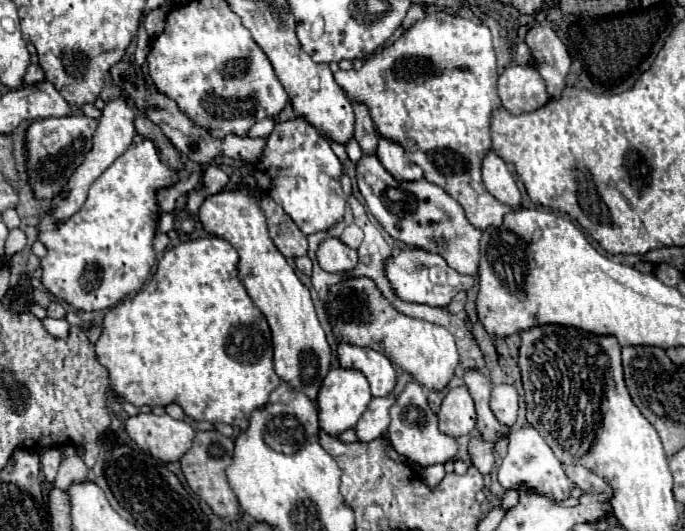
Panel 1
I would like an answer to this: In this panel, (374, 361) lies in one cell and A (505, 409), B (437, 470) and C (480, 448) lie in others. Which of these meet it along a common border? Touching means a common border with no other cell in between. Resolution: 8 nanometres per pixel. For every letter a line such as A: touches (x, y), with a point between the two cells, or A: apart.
A: apart
B: apart
C: apart

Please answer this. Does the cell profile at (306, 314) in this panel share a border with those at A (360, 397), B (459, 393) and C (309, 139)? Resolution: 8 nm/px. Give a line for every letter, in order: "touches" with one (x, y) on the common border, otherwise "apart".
A: touches (322, 383)
B: apart
C: touches (255, 181)

